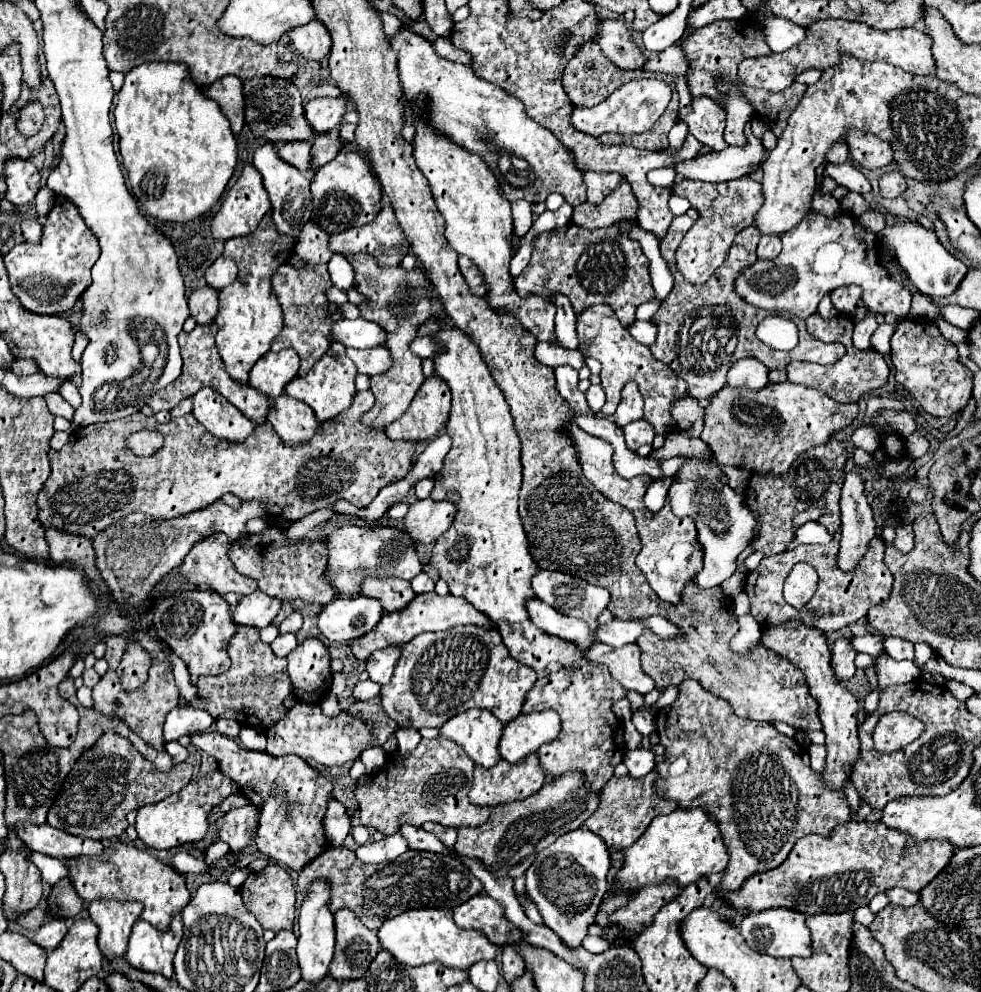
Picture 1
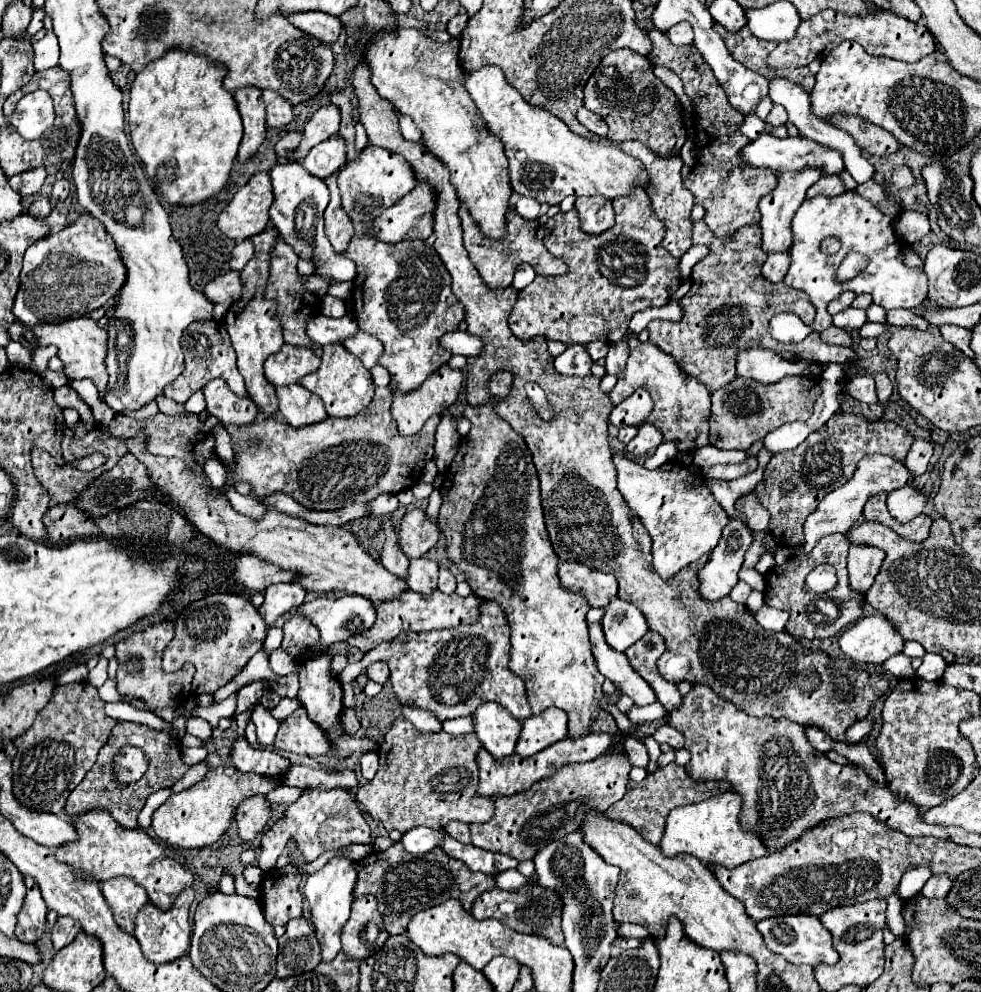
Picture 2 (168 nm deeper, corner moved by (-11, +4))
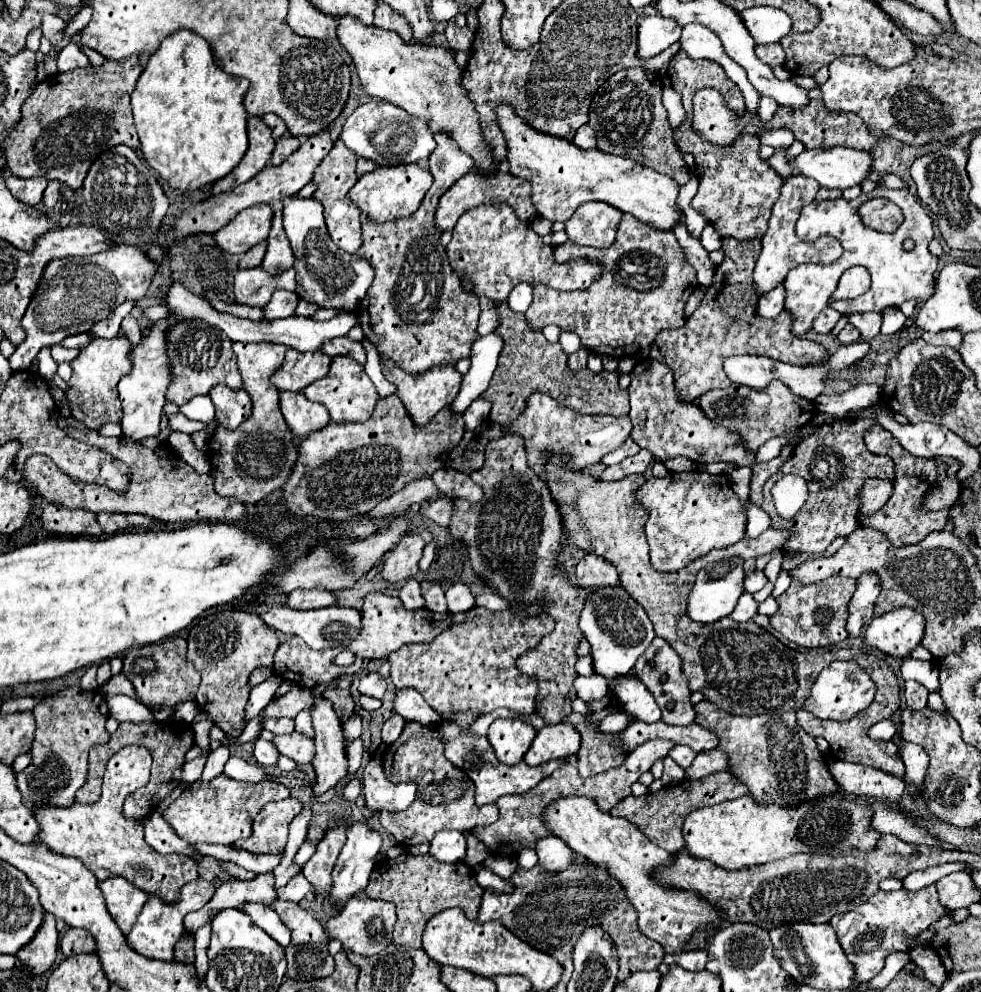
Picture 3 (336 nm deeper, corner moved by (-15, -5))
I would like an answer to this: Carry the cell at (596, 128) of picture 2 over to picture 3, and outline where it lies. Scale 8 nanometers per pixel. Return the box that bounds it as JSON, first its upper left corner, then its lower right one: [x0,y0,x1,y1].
[572,125,596,149]

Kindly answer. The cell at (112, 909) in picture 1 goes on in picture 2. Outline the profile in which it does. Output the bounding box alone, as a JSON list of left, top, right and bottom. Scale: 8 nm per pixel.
[102,878,148,934]

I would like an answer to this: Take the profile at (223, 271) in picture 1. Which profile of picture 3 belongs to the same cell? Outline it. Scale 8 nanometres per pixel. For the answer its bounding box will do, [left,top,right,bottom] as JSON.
[240,241,266,269]

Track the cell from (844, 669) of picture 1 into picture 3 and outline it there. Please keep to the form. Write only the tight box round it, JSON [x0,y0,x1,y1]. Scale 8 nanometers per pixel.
[866,607,926,659]

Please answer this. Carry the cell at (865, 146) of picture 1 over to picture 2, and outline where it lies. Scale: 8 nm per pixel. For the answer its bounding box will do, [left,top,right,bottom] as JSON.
[830,116,898,156]

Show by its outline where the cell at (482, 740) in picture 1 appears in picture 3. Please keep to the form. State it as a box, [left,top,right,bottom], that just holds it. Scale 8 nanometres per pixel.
[488,719,536,765]

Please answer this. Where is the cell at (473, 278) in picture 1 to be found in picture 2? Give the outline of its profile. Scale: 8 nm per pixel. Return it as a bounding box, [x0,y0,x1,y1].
[458,206,566,290]

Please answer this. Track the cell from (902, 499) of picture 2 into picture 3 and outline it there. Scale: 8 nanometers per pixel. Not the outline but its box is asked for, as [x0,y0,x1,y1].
[924,477,960,511]

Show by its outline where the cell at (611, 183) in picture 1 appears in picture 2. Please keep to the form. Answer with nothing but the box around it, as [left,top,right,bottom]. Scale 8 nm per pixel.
[508,186,678,344]

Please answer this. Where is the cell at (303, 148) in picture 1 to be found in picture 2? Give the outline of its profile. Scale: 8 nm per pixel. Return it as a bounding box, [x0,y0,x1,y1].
[276,132,302,158]

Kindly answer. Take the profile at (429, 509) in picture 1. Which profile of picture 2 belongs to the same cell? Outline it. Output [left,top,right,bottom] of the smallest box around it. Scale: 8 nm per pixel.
[398,508,442,558]

